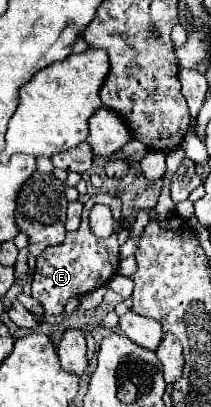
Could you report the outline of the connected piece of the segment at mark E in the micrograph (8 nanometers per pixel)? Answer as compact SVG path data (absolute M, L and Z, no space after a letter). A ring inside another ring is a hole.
M95 194L91 196L85 206L83 206L81 226L75 232L67 232L65 242L57 246L47 246L45 252L37 258L37 268L33 274L33 288L31 288L31 298L37 300L45 314L61 314L63 306L67 304L69 298L81 298L83 294L105 286L117 272L117 260L119 260L119 242L117 242L117 232L113 232L109 238L98 239L89 227L89 210L95 204L107 204L113 212L113 218L121 218L121 198L111 196L111 194Z

